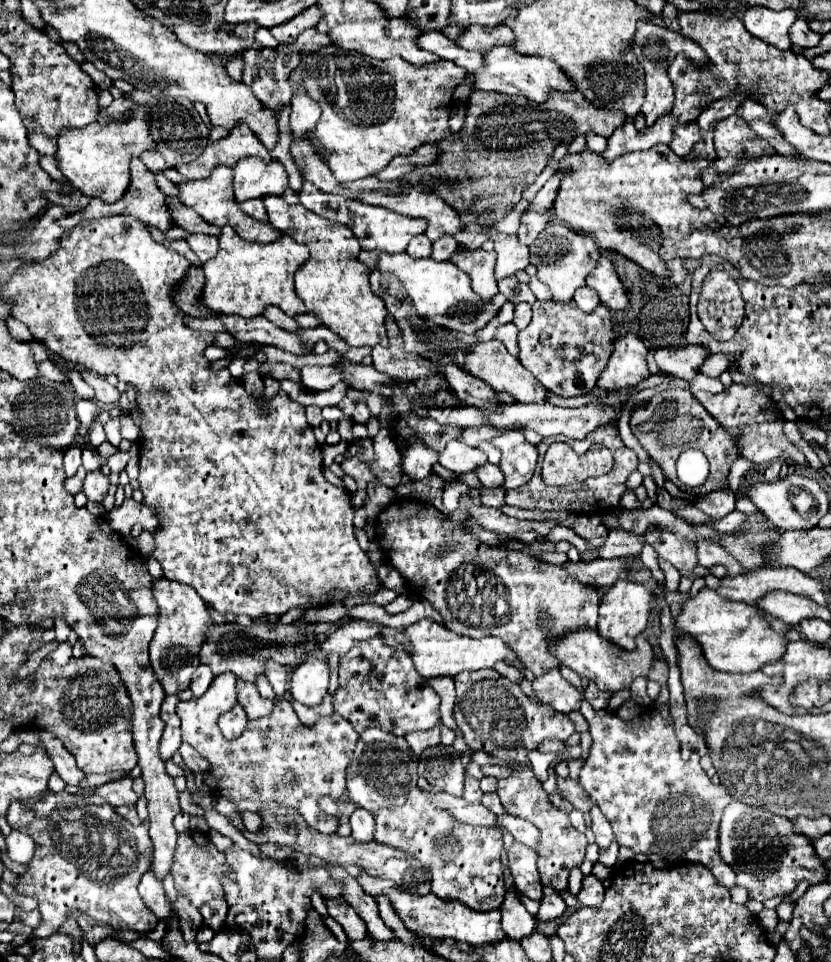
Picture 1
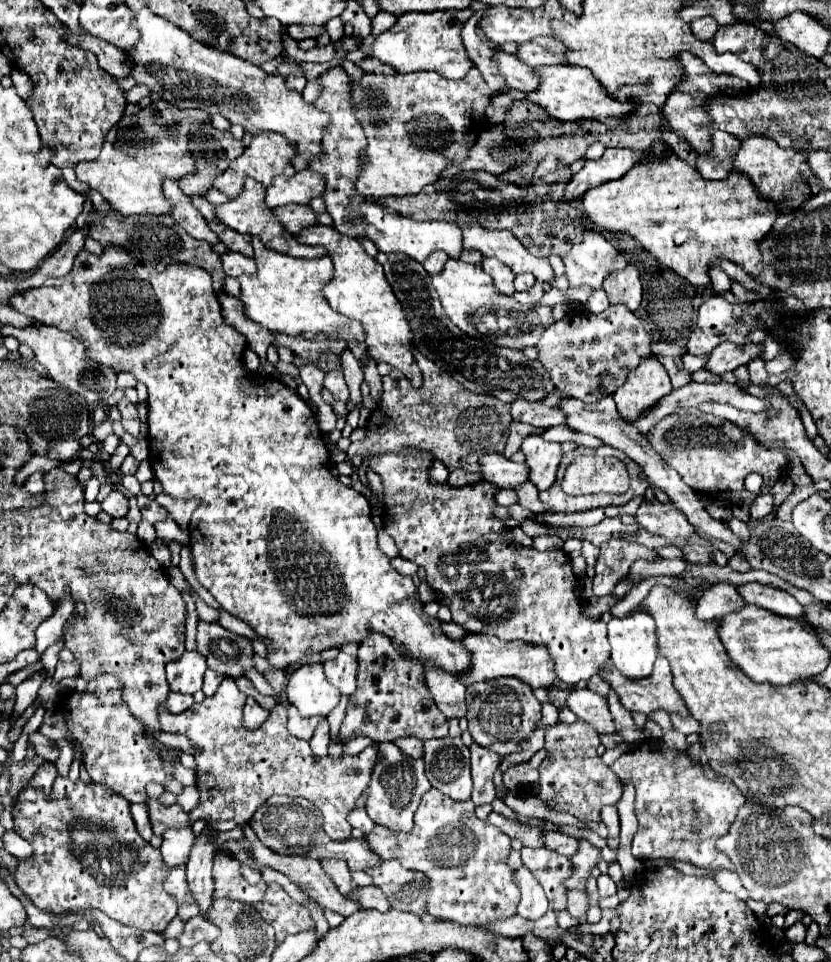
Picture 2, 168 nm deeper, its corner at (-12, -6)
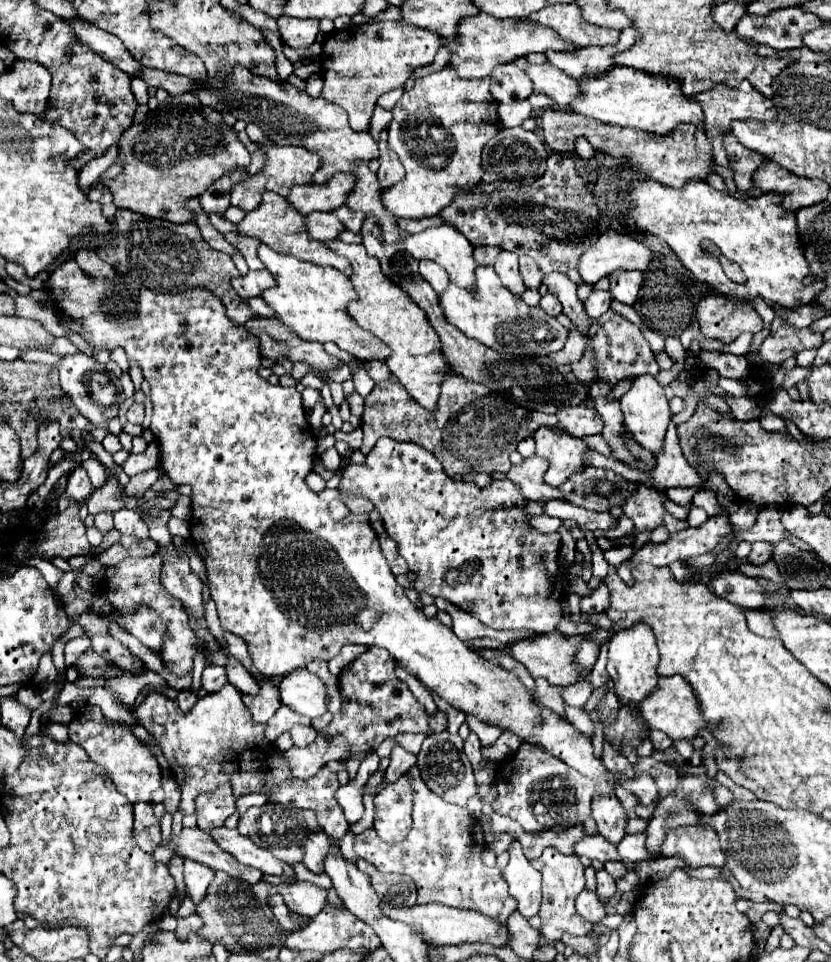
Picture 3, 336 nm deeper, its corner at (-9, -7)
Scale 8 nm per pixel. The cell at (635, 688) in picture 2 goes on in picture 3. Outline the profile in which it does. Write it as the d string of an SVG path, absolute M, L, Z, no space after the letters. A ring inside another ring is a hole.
M661 677L657 689L639 703L639 713L647 721L649 729L659 729L667 733L671 739L691 739L697 735L697 729L705 727L705 719L701 719L701 711L697 711L695 693L683 677Z

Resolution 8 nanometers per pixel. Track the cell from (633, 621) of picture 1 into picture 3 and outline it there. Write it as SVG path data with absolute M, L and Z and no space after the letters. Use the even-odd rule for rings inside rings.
M637 623L629 629L619 629L617 633L613 633L613 639L609 643L609 663L607 663L607 671L615 683L615 693L619 695L621 703L639 703L641 699L645 699L645 695L649 695L649 691L653 691L653 687L657 687L657 645L655 645L655 637L653 637L653 629L647 623Z

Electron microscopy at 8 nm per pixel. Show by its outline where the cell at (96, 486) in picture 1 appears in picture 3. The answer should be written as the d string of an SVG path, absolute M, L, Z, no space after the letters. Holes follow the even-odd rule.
M119 509L113 513L115 519L115 529L119 529L123 535L135 535L135 537L149 537L147 525L141 521L141 517L135 511L129 509Z

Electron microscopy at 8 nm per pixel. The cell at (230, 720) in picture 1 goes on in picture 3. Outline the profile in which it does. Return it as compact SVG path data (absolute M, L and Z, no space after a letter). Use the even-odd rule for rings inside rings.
M269 681L261 683L261 691L257 697L243 697L245 705L251 711L251 721L253 723L267 723L275 711L281 707L281 699L277 695L277 687L271 685Z

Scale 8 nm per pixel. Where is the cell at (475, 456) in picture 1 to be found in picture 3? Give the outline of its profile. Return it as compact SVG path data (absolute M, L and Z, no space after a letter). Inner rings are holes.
M529 457L523 459L521 465L513 465L505 477L513 481L521 491L525 499L533 501L545 501L545 499L563 499L565 495L559 489L553 489L543 483L543 473L545 473L545 459L541 457Z

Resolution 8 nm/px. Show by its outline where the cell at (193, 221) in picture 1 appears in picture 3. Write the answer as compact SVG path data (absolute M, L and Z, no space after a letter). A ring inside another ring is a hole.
M237 233L224 234L225 239L235 245L235 249L245 257L245 261L249 263L249 269L263 269L263 263L257 257L257 239L249 239L249 237L241 237Z

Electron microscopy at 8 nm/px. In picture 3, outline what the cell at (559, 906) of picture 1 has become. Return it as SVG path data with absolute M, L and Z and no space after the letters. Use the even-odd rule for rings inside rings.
M583 889L575 901L577 905L577 913L591 921L591 923L599 923L603 917L605 917L605 909L603 909L603 903L597 899L597 893L595 891L589 891L589 889Z

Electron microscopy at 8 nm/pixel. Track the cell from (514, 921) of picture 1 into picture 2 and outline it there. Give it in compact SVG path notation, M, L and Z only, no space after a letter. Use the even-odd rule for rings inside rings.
M520 866L518 870L514 870L514 882L522 892L522 900L518 904L518 914L528 920L542 918L548 910L548 900L544 896L540 882L536 882L536 878L530 874L530 870L526 866Z

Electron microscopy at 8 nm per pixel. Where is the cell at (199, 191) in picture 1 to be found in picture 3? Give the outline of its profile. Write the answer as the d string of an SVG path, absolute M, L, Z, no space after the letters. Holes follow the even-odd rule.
M265 191L261 205L257 209L249 211L245 215L245 219L237 223L237 231L239 231L239 235L259 239L261 243L269 245L277 253L293 255L293 257L297 257L301 261L319 263L319 261L327 261L327 257L331 257L331 253L327 253L327 247L323 243L309 239L309 235L307 235L307 231L303 227L303 215L293 211L293 207L289 207L285 197L281 197L277 193L271 193L271 191Z

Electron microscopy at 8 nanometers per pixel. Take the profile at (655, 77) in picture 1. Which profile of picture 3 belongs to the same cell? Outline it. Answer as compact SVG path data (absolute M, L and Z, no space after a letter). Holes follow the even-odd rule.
M743 81L739 83L737 87L729 87L727 83L717 83L713 85L709 91L703 91L703 93L697 93L693 97L703 113L705 113L705 121L703 121L703 131L709 139L709 143L713 145L713 157L715 157L715 163L721 165L721 167L729 167L729 161L727 161L727 155L725 155L725 149L723 149L723 135L729 133L729 123L733 119L759 119L759 121L775 121L777 117L777 109L773 105L771 99L767 99L765 95L761 95L759 91L755 91L751 87L749 81Z

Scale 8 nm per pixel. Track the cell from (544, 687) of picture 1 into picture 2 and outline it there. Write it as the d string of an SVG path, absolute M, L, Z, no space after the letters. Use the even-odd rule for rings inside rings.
M574 690L568 698L568 708L598 734L614 734L616 726L608 710L608 700L592 690Z

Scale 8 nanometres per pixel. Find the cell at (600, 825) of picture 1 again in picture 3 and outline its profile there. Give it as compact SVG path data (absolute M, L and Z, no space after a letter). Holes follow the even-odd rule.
M601 795L593 801L593 819L599 825L599 835L609 843L619 843L625 837L625 809L615 795Z

